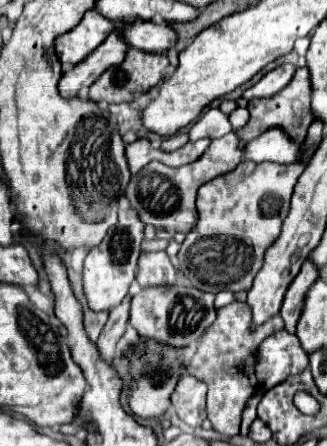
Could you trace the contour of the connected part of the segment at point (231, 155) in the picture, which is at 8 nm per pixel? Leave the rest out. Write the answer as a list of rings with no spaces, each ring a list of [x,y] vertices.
[[[226,134],[208,146],[208,150],[188,166],[170,168],[162,162],[150,162],[132,176],[126,194],[132,208],[138,210],[140,220],[154,228],[164,228],[168,232],[182,232],[188,234],[196,226],[196,192],[202,184],[214,180],[216,176],[224,176],[232,172],[242,160],[242,150],[238,146],[236,134]]]

